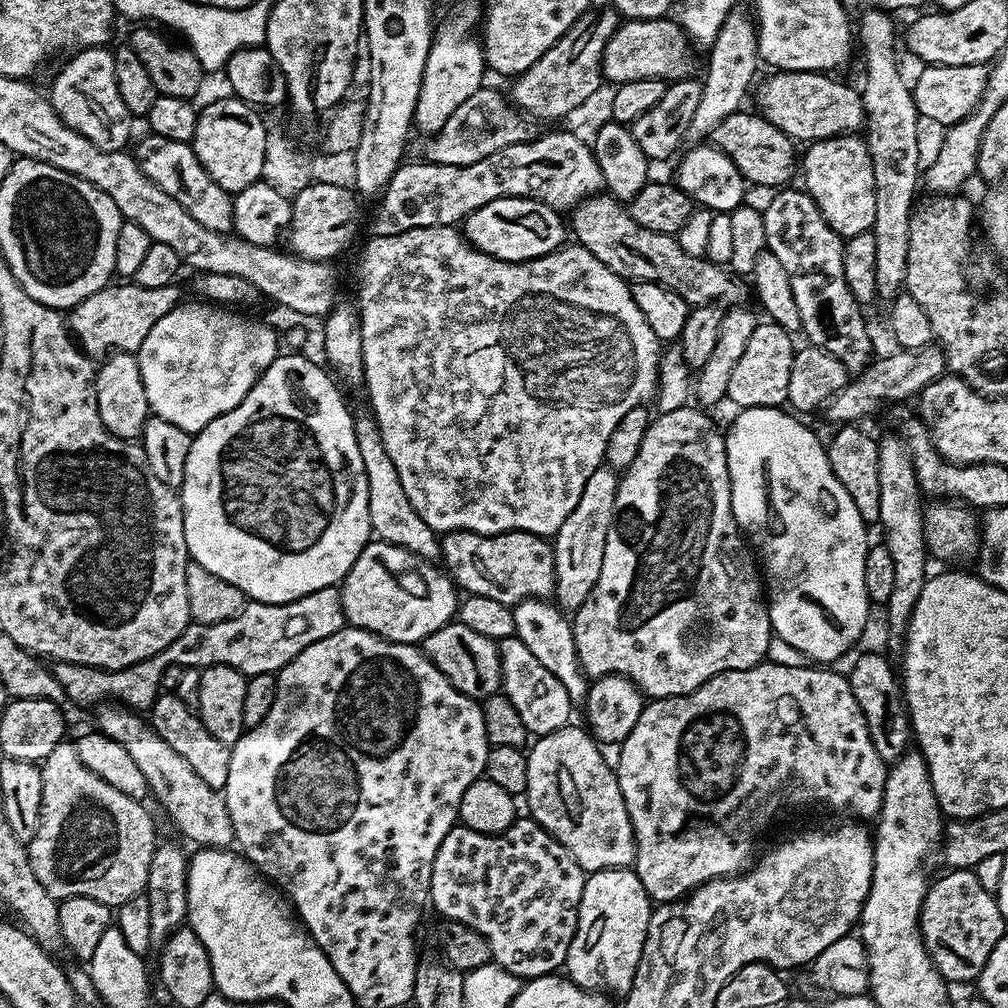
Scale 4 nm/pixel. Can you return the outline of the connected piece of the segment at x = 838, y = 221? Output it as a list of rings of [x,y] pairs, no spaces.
[[[859,135],[831,136],[814,140],[802,152],[802,176],[809,196],[814,198],[822,218],[841,238],[869,231],[874,222],[874,170],[868,145]]]

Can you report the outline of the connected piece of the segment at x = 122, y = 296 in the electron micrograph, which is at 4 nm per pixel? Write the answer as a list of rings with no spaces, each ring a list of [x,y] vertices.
[[[134,282],[116,283],[90,294],[90,298],[67,313],[66,323],[72,335],[89,357],[107,358],[117,352],[139,353],[142,342],[146,342],[146,334],[150,334],[150,326],[154,326],[162,314],[169,312],[182,300],[176,284],[143,288]]]

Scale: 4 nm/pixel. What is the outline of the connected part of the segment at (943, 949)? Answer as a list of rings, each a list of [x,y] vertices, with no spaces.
[[[948,870],[945,876],[933,879],[924,895],[920,911],[920,937],[926,946],[932,965],[945,982],[953,985],[974,982],[990,958],[990,950],[1006,934],[1006,921],[998,910],[995,895],[982,890],[975,871]]]

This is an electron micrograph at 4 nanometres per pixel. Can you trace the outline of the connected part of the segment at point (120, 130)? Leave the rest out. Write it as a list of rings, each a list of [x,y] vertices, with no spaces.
[[[107,47],[81,48],[73,51],[64,64],[64,69],[52,84],[50,99],[52,108],[82,138],[94,142],[107,152],[118,152],[125,147],[128,135],[132,132],[133,121],[128,115],[126,105],[118,94],[118,81],[114,78],[114,58]]]

